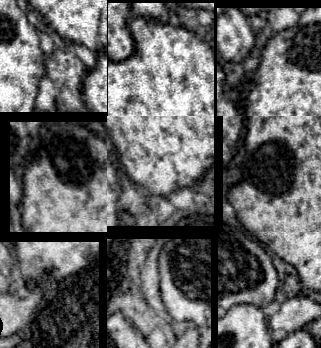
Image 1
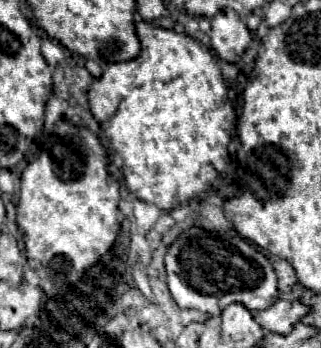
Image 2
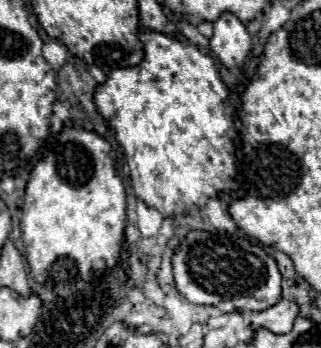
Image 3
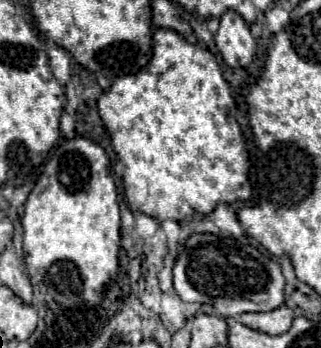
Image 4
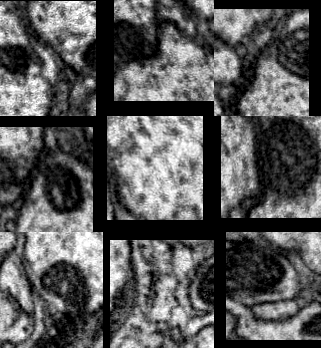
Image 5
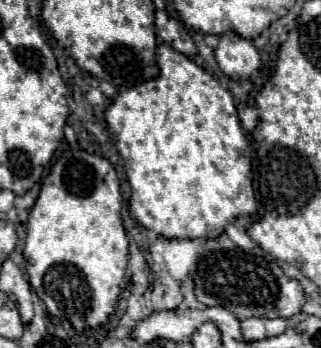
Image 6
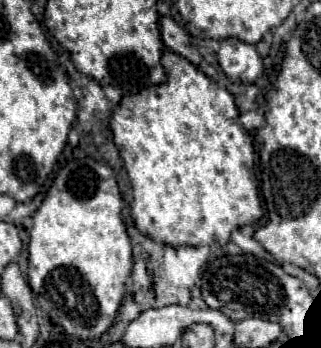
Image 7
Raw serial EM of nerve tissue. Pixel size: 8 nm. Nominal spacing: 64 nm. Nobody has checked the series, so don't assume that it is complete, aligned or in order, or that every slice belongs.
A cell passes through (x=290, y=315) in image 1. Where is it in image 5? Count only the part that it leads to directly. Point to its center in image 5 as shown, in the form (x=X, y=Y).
(x=283, y=310)

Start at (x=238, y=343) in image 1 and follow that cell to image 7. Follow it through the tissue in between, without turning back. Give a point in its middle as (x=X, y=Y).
(x=200, y=339)

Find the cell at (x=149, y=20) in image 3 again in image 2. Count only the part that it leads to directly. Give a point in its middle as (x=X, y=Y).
(x=150, y=5)

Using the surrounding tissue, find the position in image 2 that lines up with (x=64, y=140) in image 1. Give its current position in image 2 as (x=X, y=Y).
(x=59, y=133)

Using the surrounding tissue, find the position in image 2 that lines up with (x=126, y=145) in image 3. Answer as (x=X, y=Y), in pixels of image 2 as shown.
(x=120, y=148)

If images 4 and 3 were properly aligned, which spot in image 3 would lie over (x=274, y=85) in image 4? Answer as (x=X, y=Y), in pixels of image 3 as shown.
(x=270, y=87)

